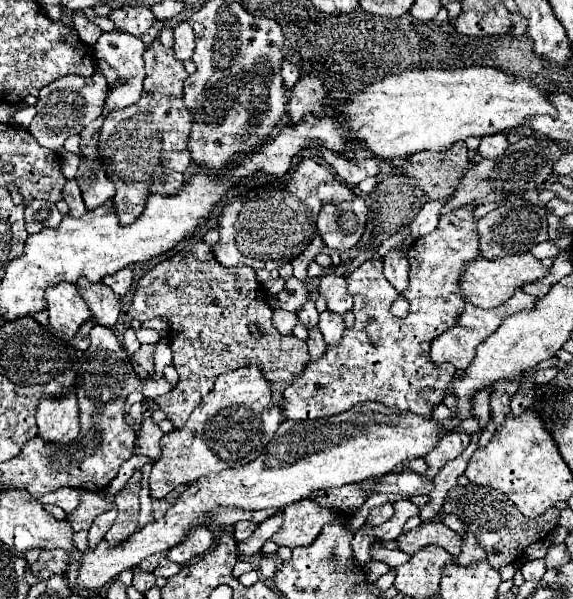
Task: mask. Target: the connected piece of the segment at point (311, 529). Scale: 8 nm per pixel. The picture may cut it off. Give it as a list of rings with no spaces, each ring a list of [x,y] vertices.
[[[302,500],[298,504],[290,504],[284,508],[284,522],[282,528],[272,536],[272,542],[278,546],[310,546],[324,524],[330,524],[330,520],[338,520],[340,512],[332,508],[322,508],[314,504],[314,500]]]

